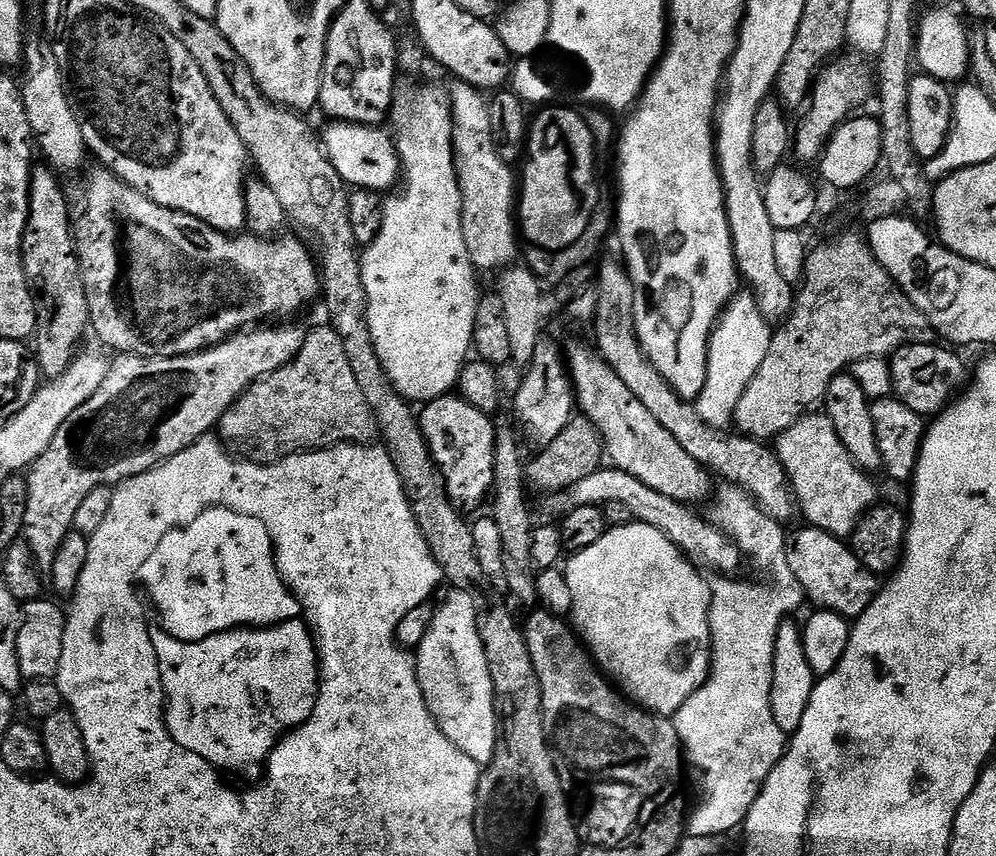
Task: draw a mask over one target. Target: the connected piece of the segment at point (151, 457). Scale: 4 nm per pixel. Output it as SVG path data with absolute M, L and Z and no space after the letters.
M284 322L279 327L253 326L241 330L215 348L206 348L189 356L153 360L147 356L124 354L113 359L94 398L78 406L78 410L62 422L58 434L54 434L54 442L46 446L46 454L42 454L42 458L35 460L27 469L28 497L22 540L31 550L37 565L44 570L51 568L54 554L58 554L58 546L62 546L62 538L73 531L74 513L90 490L115 486L138 474L150 472L171 456L189 448L201 436L211 433L219 425L224 411L255 380L286 366L296 357L304 344L305 335L305 329L295 328L292 322Z

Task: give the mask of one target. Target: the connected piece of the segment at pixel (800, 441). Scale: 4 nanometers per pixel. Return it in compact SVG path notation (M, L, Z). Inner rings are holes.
M809 414L802 417L794 426L790 426L774 441L774 451L784 473L788 476L788 486L792 490L795 507L805 516L807 523L814 528L821 528L832 536L851 537L856 524L865 512L877 503L876 484L867 476L867 471L860 472L861 465L852 459L852 453L840 440L836 425L826 414Z

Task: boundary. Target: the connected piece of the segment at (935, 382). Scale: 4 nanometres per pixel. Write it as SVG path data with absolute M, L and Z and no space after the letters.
M939 343L907 344L890 357L892 391L895 399L925 418L935 417L953 403L954 397L965 387L970 372L964 369L964 360L955 356L953 349Z

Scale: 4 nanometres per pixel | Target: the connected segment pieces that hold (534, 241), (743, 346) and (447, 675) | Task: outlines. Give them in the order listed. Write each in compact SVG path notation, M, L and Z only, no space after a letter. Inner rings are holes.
M548 106L536 116L536 121L531 121L530 127L526 133L526 159L523 161L524 164L524 185L519 185L518 188L518 228L524 236L529 245L534 248L544 248L546 251L559 254L560 251L571 249L572 244L578 242L583 236L583 232L587 230L589 222L591 222L594 213L598 208L598 189L596 190L596 163L598 163L598 157L596 155L596 147L593 144L592 131L586 126L583 115L579 111L575 112L572 108L552 108L556 106Z
M733 302L725 308L708 339L708 377L694 401L698 419L713 430L727 429L724 427L733 423L742 394L750 386L758 366L762 366L766 350L770 350L774 331L773 325L755 306L739 308L738 304Z
M452 590L449 593L440 605L435 605L430 630L426 630L426 638L422 638L420 647L415 649L416 673L422 686L422 694L426 698L426 706L438 722L442 734L446 734L446 738L450 738L450 742L454 742L454 746L462 750L462 754L466 754L466 758L474 758L476 764L487 766L494 758L496 749L496 699L494 682L490 682L486 650L478 634L478 604L468 597L471 595L467 591Z

